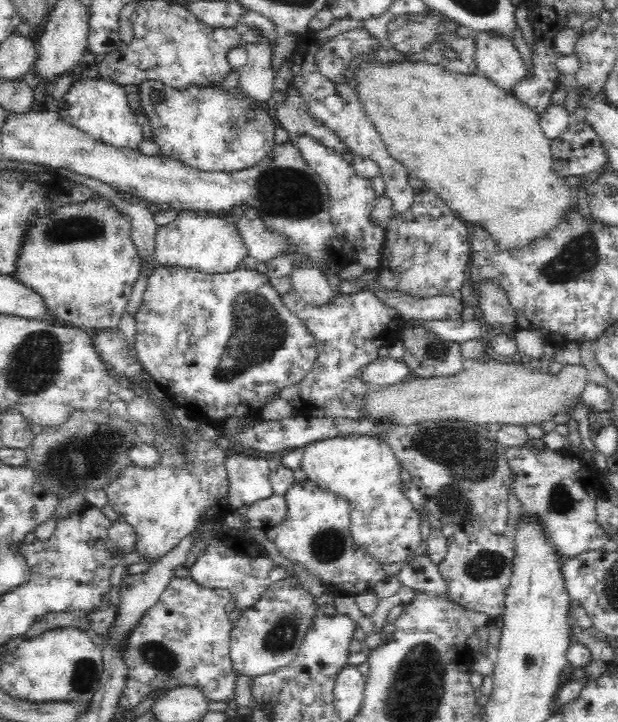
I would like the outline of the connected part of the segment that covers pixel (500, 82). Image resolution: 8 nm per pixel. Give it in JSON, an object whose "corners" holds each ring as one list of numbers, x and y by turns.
{"corners":[[476,34,476,65,480,75,500,90,511,89,526,78,524,60,514,43,491,34]]}

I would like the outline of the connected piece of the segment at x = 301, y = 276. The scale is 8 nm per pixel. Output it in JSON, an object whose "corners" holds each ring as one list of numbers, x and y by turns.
{"corners":[[308,268,296,270,292,274,292,285,306,304,326,306,334,296,326,274,319,270]]}

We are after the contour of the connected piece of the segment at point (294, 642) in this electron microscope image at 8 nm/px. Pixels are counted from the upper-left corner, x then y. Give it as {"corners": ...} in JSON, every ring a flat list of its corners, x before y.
{"corners":[[294,576,272,584,262,599,249,610,242,612,234,622,230,634,229,655,236,675,244,675,254,680,293,662,303,643,302,636,308,628,310,617,316,610,315,604,316,600]]}

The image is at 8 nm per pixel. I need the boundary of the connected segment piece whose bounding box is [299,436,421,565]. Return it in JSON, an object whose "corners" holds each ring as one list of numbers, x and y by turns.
{"corners":[[338,436,320,440,304,446,300,468,309,482,324,491,329,491,348,501,350,509,350,535,360,549,372,556,377,563,405,563,421,544,421,520,417,508,404,495,403,480,400,479,402,466,390,450,390,447,379,438,364,436]]}

